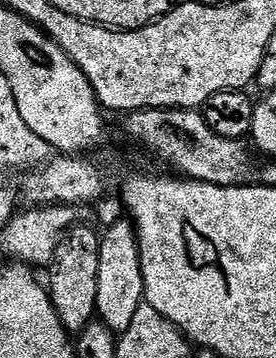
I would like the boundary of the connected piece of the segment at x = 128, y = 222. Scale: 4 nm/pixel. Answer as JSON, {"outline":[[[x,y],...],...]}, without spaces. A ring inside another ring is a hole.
{"outline":[[[122,217],[106,232],[102,232],[99,244],[101,257],[97,260],[97,309],[98,322],[103,323],[116,337],[123,335],[125,329],[137,314],[137,309],[144,306],[143,290],[145,281],[141,273],[141,253],[139,252],[139,238],[135,232],[134,222],[130,218]]]}

